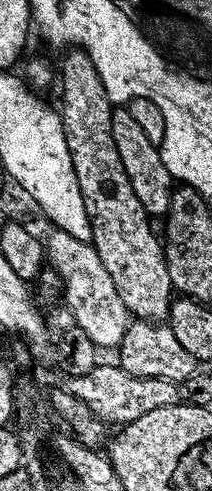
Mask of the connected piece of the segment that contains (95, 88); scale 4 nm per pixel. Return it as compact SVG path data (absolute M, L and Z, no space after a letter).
M71 48L64 54L61 62L63 92L59 113L72 168L93 229L93 247L99 252L99 260L103 260L130 315L142 322L164 323L175 297L171 276L167 276L165 247L158 231L156 234L149 223L152 222L151 215L135 197L123 160L116 151L115 138L111 133L113 103L99 79L98 69L91 63L85 50Z

